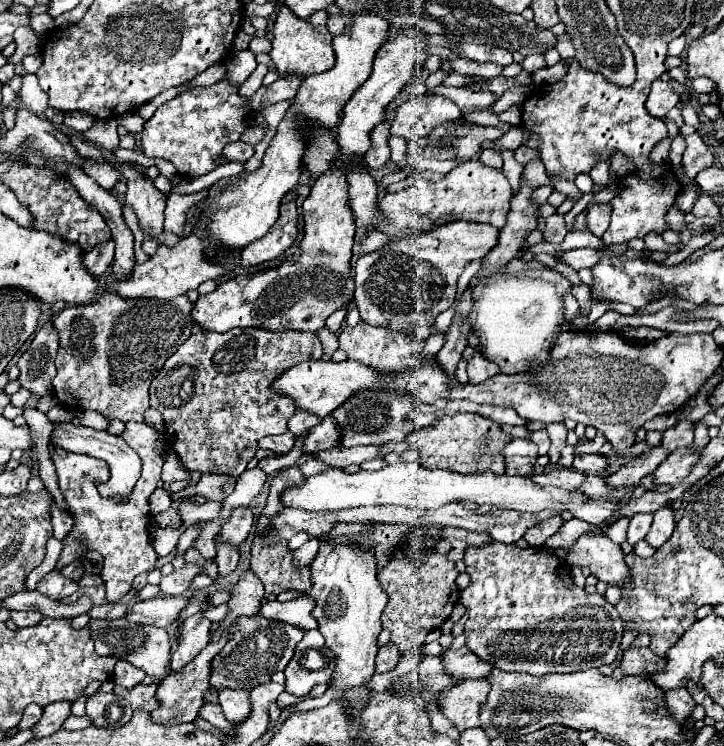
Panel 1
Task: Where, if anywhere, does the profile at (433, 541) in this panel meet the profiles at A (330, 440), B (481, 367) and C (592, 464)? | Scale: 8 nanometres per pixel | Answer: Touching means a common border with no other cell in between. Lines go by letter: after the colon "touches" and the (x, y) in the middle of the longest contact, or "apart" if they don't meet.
A: apart
B: apart
C: apart

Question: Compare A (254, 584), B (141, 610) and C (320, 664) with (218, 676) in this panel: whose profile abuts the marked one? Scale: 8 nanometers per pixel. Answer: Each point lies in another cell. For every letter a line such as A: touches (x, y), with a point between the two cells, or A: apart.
A: touches (241, 616)
B: apart
C: touches (294, 651)

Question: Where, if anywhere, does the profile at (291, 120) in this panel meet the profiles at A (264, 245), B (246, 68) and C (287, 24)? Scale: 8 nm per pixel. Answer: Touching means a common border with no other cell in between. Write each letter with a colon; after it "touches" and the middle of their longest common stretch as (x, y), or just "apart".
A: touches (268, 229)
B: apart
C: touches (329, 68)

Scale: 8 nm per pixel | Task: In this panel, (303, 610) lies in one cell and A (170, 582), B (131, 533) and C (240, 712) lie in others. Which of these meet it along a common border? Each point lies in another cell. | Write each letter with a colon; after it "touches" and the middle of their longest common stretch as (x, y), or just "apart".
A: apart
B: apart
C: apart

